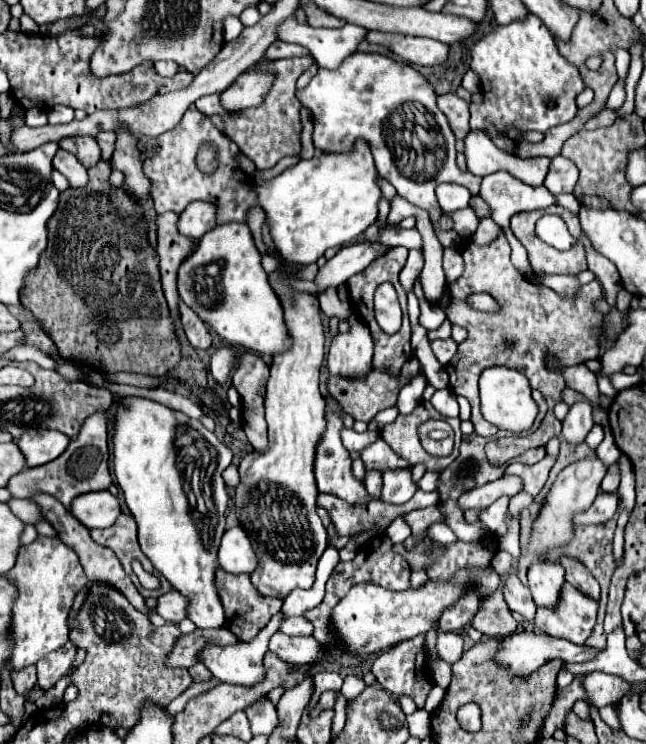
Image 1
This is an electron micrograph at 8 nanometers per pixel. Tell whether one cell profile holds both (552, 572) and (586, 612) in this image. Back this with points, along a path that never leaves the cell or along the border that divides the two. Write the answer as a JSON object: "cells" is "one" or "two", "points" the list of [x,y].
{"cells":"two","points":[[537,607],[555,606],[558,603],[560,590],[562,589],[563,583],[565,581]]}

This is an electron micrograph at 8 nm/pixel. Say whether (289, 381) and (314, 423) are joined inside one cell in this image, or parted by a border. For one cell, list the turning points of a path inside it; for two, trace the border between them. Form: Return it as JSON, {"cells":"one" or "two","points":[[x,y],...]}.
{"cells":"one","points":[[313,424]]}

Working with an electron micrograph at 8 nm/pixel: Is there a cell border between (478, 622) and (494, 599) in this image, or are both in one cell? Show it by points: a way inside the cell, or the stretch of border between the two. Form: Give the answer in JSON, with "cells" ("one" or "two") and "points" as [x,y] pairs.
{"cells":"one","points":[[489,614]]}

